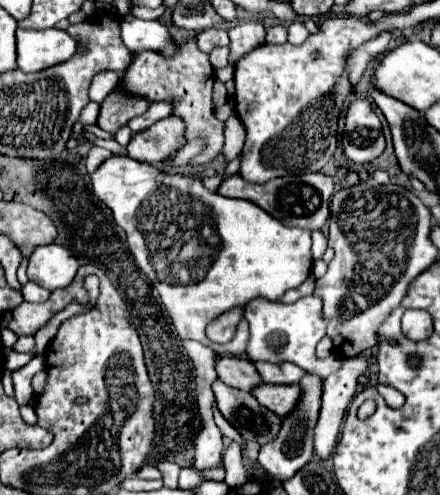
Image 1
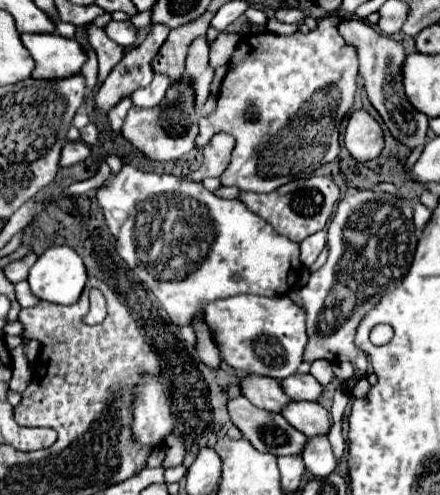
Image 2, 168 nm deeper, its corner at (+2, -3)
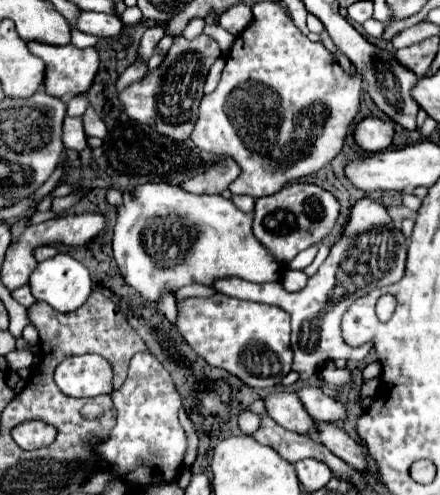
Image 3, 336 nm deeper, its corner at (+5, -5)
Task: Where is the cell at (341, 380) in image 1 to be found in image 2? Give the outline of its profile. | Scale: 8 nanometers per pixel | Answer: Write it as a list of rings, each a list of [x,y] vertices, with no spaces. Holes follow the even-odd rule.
[[[327,436],[311,438],[309,448],[305,448],[305,452],[303,452],[303,462],[305,462],[305,468],[315,478],[327,478],[337,466],[329,438]]]

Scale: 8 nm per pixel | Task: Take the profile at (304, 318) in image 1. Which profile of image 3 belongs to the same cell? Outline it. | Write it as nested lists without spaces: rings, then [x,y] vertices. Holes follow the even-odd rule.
[[[214,294],[210,298],[190,298],[178,304],[176,328],[184,336],[184,340],[194,348],[194,352],[202,356],[210,366],[228,370],[252,388],[278,386],[282,378],[292,370],[294,352],[290,350],[290,314],[286,314],[278,306],[228,298],[224,294]]]

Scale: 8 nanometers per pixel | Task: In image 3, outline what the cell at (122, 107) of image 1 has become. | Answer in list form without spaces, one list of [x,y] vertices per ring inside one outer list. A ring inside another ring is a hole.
[[[152,26],[152,28],[146,28],[142,38],[140,38],[140,46],[138,46],[138,60],[140,62],[148,62],[154,54],[154,48],[158,46],[158,42],[164,38],[166,30],[162,30],[162,26]]]

